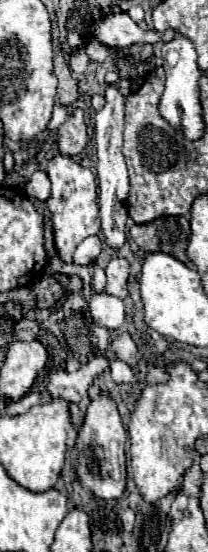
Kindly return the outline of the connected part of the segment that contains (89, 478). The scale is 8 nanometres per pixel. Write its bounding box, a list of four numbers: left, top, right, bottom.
[74,393,126,499]

